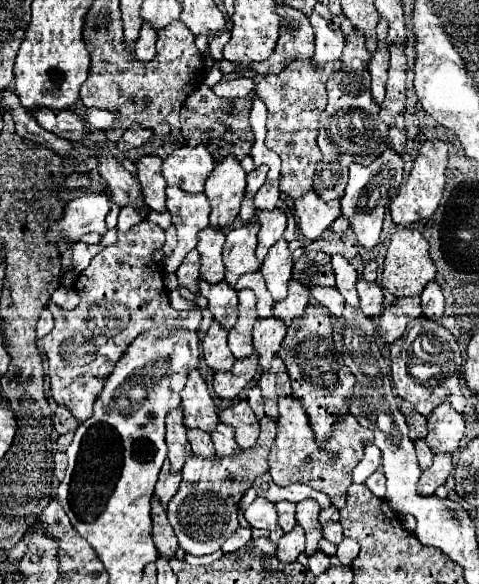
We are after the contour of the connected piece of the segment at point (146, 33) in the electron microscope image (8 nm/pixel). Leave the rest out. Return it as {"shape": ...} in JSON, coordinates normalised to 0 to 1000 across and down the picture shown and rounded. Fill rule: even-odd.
{"shape":[[[301,41],[296,55],[292,55],[292,65],[280,75],[284,103],[313,106],[322,99],[322,92],[326,92],[322,79],[326,79],[326,55],[322,55],[322,48],[313,48],[313,41]]]}

